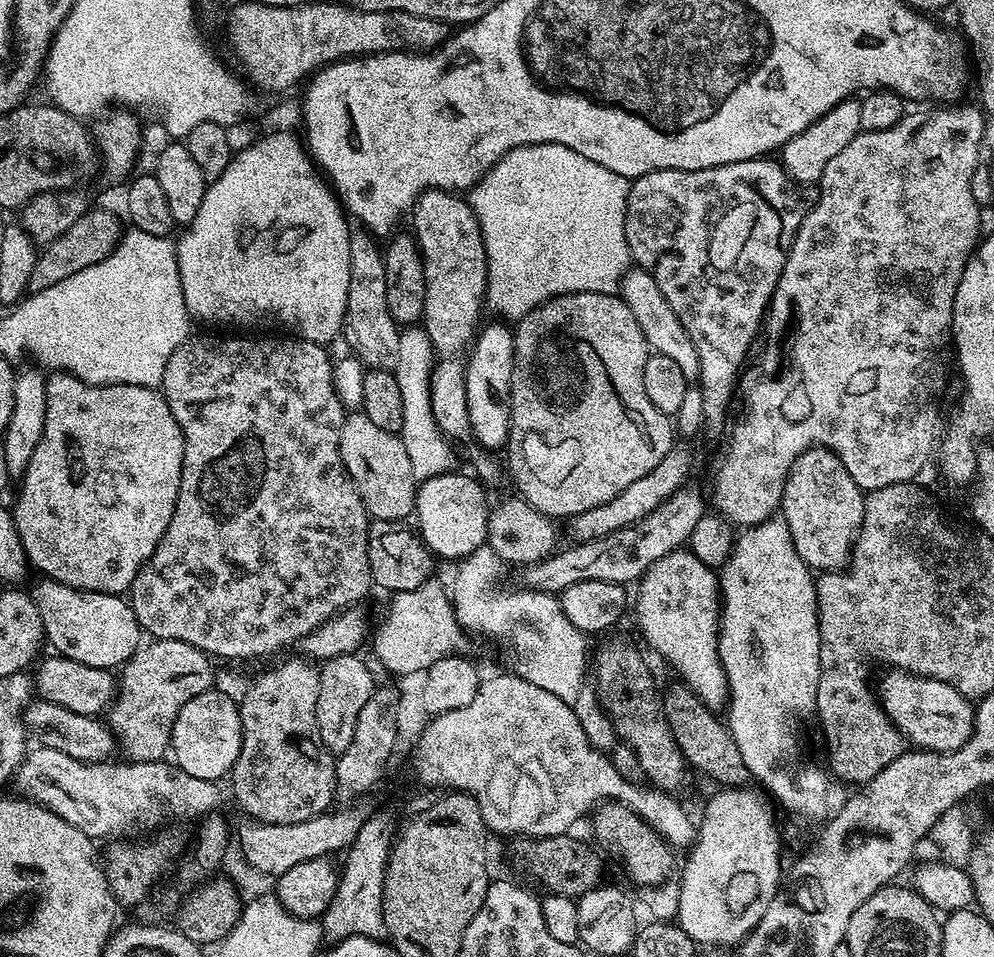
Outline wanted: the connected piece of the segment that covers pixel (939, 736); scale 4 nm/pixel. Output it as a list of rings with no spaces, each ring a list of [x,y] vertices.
[[[899,670],[885,671],[885,676],[878,684],[878,699],[892,725],[900,731],[901,736],[909,745],[933,754],[956,752],[970,738],[974,723],[974,704],[969,697],[962,695],[954,686],[946,682],[938,682],[934,678],[914,676],[911,672]]]

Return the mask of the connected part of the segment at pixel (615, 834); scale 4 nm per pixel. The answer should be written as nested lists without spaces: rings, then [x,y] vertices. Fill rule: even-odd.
[[[604,802],[591,813],[592,832],[596,835],[597,845],[605,844],[614,855],[620,859],[622,867],[628,871],[628,876],[644,891],[644,904],[648,907],[649,917],[652,920],[663,920],[665,922],[675,921],[678,914],[678,898],[682,898],[682,886],[680,885],[681,865],[676,864],[677,856],[658,833],[648,825],[640,816],[634,815],[626,806],[615,802]]]

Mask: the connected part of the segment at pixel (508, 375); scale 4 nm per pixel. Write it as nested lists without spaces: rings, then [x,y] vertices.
[[[492,322],[479,331],[466,356],[464,365],[464,381],[466,382],[466,414],[470,414],[471,439],[480,443],[484,450],[503,449],[510,434],[510,418],[512,417],[512,379],[514,378],[514,332],[507,323]]]

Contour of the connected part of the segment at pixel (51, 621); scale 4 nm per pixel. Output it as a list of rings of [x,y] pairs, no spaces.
[[[47,578],[37,581],[30,588],[30,595],[34,606],[38,606],[44,638],[49,645],[52,643],[53,653],[74,662],[82,662],[82,666],[116,670],[127,664],[128,659],[140,649],[142,629],[131,603],[123,595],[114,592],[87,592]]]

